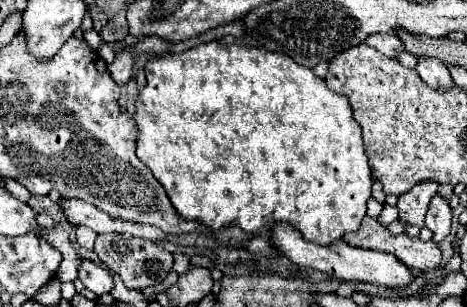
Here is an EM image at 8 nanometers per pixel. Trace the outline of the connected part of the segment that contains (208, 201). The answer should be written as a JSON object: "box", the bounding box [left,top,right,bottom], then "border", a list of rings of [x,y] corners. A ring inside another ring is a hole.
{"box":[135,42,373,246],"border":[[[207,42],[197,48],[185,50],[181,54],[165,54],[145,66],[147,74],[155,74],[159,78],[147,78],[147,86],[139,92],[135,104],[135,122],[139,126],[137,138],[137,156],[139,160],[153,172],[153,176],[165,188],[171,204],[185,220],[197,220],[211,230],[221,230],[227,226],[239,226],[247,234],[261,234],[273,230],[277,222],[287,222],[295,226],[303,234],[305,240],[329,246],[337,242],[347,232],[359,230],[361,220],[367,212],[367,200],[371,198],[373,186],[373,170],[367,162],[365,146],[361,140],[361,126],[355,122],[353,112],[345,96],[331,92],[321,78],[313,74],[313,70],[297,66],[289,56],[267,52],[265,48],[247,48],[247,46],[221,46],[217,42]]]}

